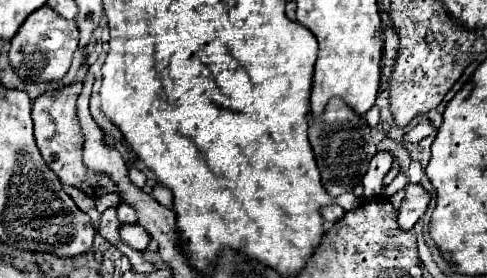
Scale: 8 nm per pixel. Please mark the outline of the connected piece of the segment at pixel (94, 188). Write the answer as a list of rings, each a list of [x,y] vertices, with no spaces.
[[[72,84],[56,92],[46,92],[34,100],[32,104],[34,138],[44,162],[50,164],[50,170],[60,178],[62,184],[74,186],[84,194],[88,194],[90,198],[98,198],[108,192],[114,192],[114,184],[110,184],[106,176],[90,172],[82,164],[82,134],[78,132],[78,120],[76,120],[76,98],[80,96],[80,90],[82,84]]]

